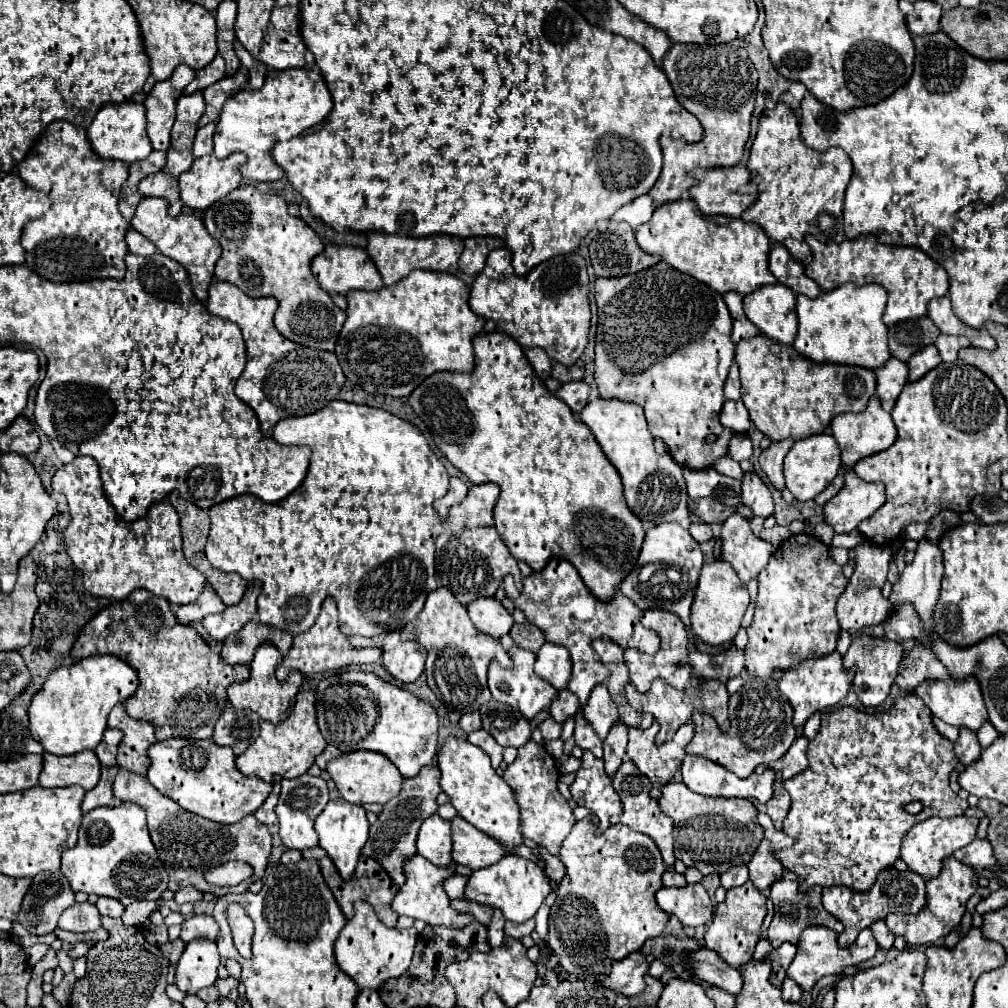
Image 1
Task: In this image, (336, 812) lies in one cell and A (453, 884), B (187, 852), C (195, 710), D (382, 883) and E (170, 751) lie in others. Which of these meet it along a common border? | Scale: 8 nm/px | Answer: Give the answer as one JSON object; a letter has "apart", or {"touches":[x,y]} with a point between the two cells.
{"A":"apart","B":"apart","C":"apart","D":{"touches":[351,875]},"E":"apart"}

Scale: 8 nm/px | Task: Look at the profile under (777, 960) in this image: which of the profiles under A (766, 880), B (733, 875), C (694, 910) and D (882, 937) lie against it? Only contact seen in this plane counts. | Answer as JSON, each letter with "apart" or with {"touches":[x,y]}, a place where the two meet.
{"A":"apart","B":"apart","C":"apart","D":"apart"}

